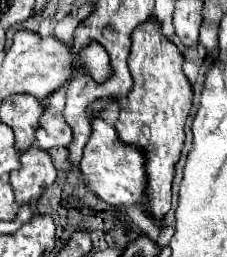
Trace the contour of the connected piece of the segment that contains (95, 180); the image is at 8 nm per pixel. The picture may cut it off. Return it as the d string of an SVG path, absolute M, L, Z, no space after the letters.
M100 116L92 120L92 132L84 146L82 160L78 164L82 180L86 188L96 194L100 200L112 206L132 206L142 202L146 188L146 170L144 170L144 154L132 146L126 146L118 140L114 126L106 124Z

